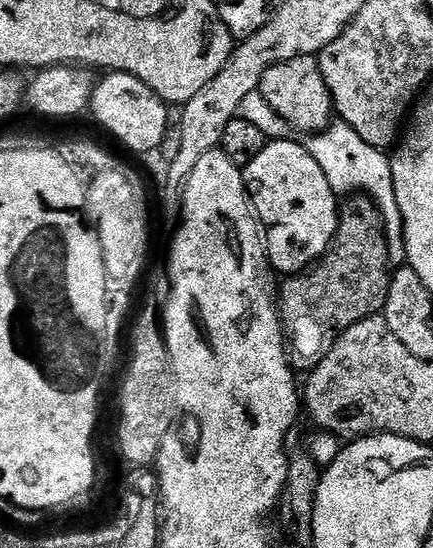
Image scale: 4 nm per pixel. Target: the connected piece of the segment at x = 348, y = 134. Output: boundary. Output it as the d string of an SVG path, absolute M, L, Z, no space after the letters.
M341 120L332 121L320 134L308 137L305 142L307 151L321 164L321 172L325 172L325 180L329 180L329 188L338 191L348 186L348 191L362 192L375 203L383 217L383 227L387 233L387 247L392 267L398 268L405 262L405 240L403 239L403 221L401 208L397 208L397 192L393 188L393 172L391 159L384 151L373 148L349 128Z

